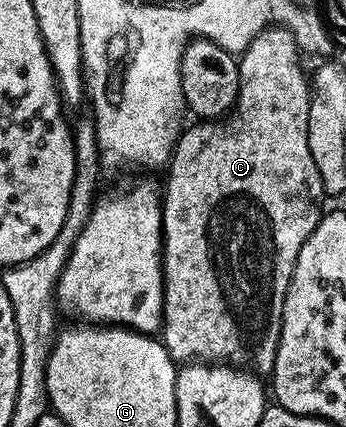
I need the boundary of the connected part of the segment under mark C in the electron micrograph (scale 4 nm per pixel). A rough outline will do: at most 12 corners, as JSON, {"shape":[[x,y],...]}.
{"shape":[[300,49],[174,141],[160,339],[274,371],[324,215]]}

